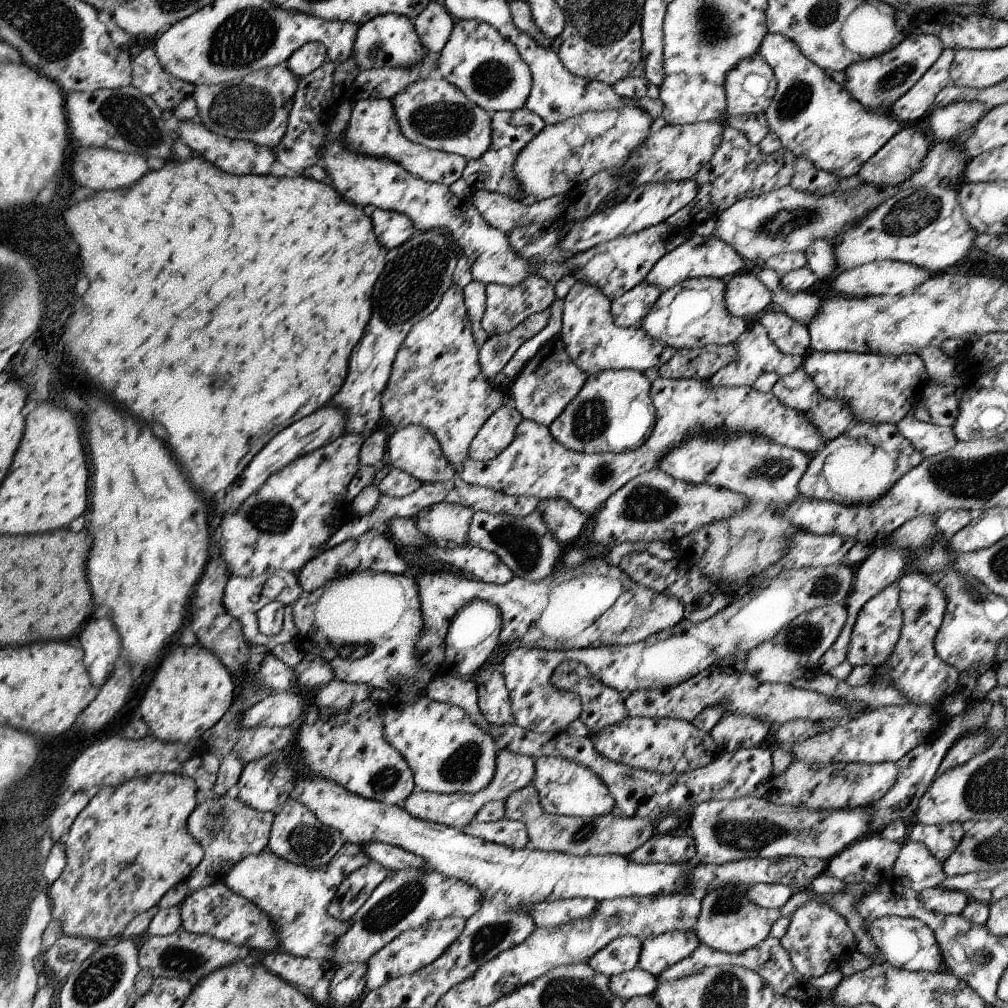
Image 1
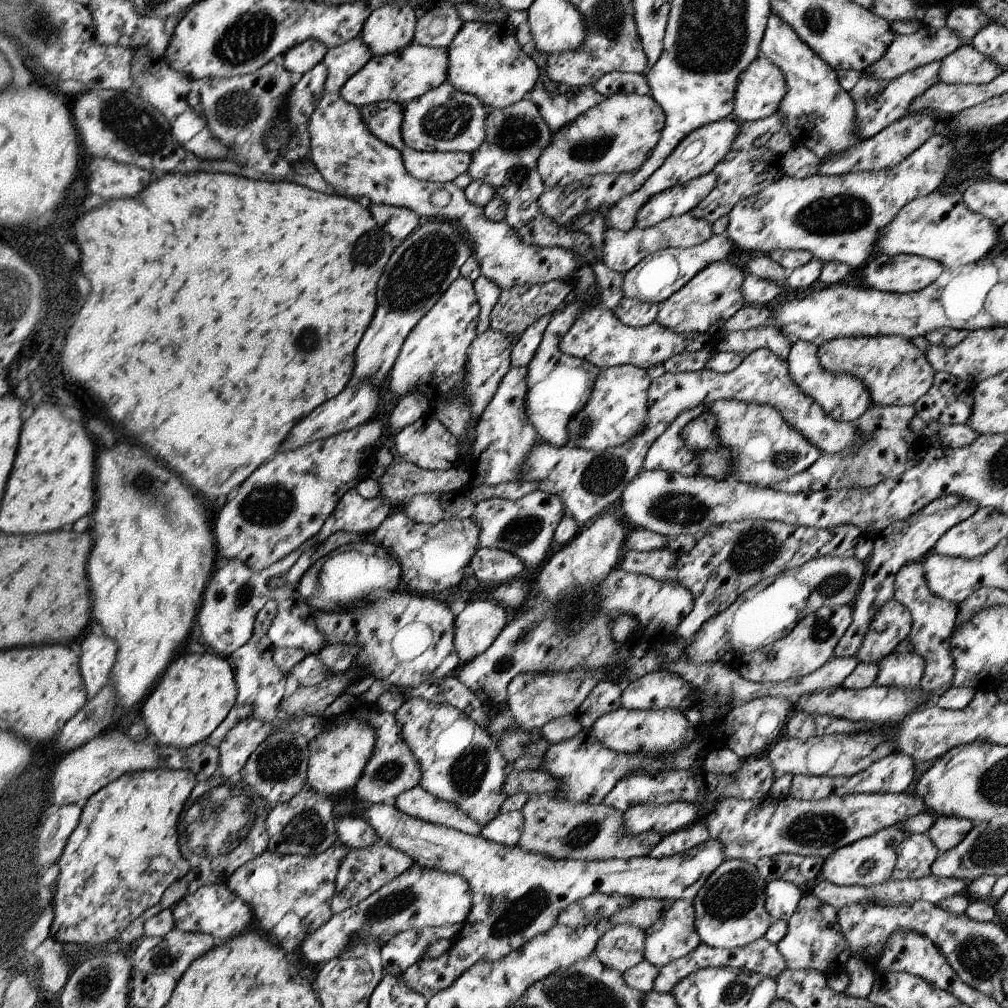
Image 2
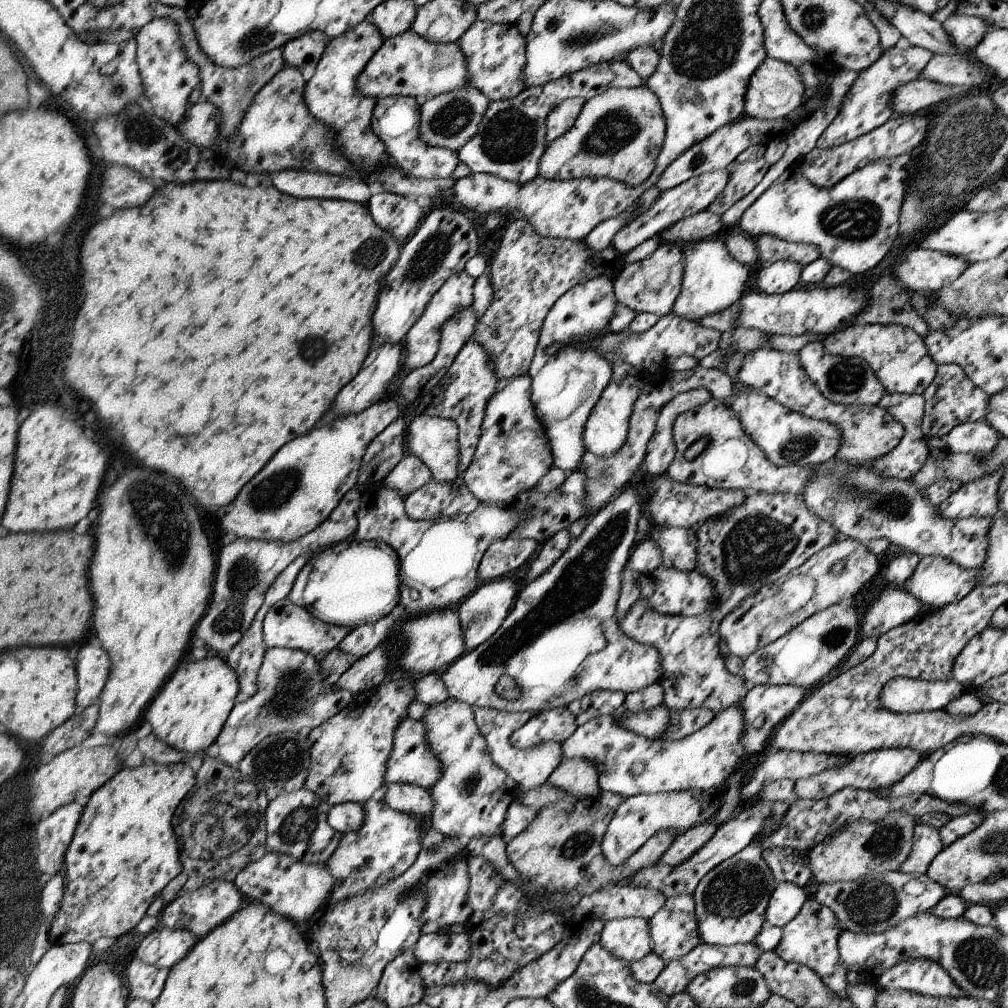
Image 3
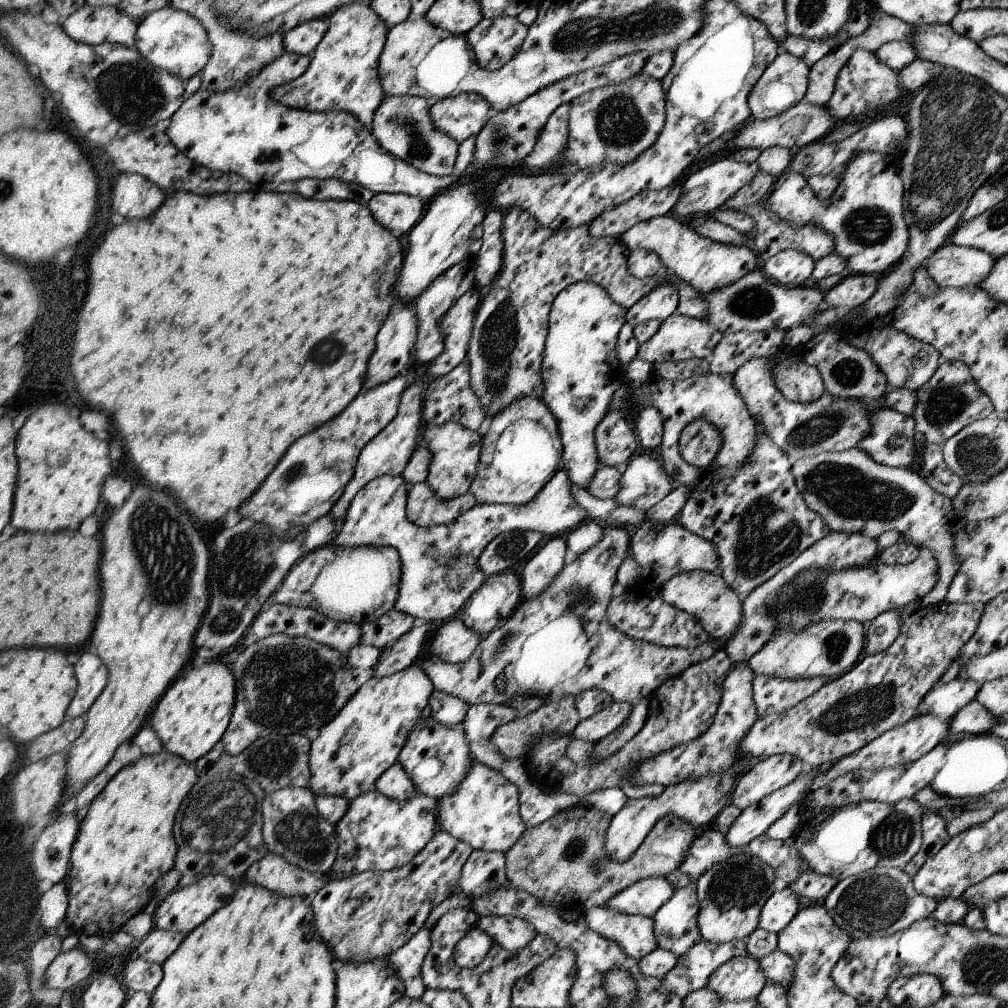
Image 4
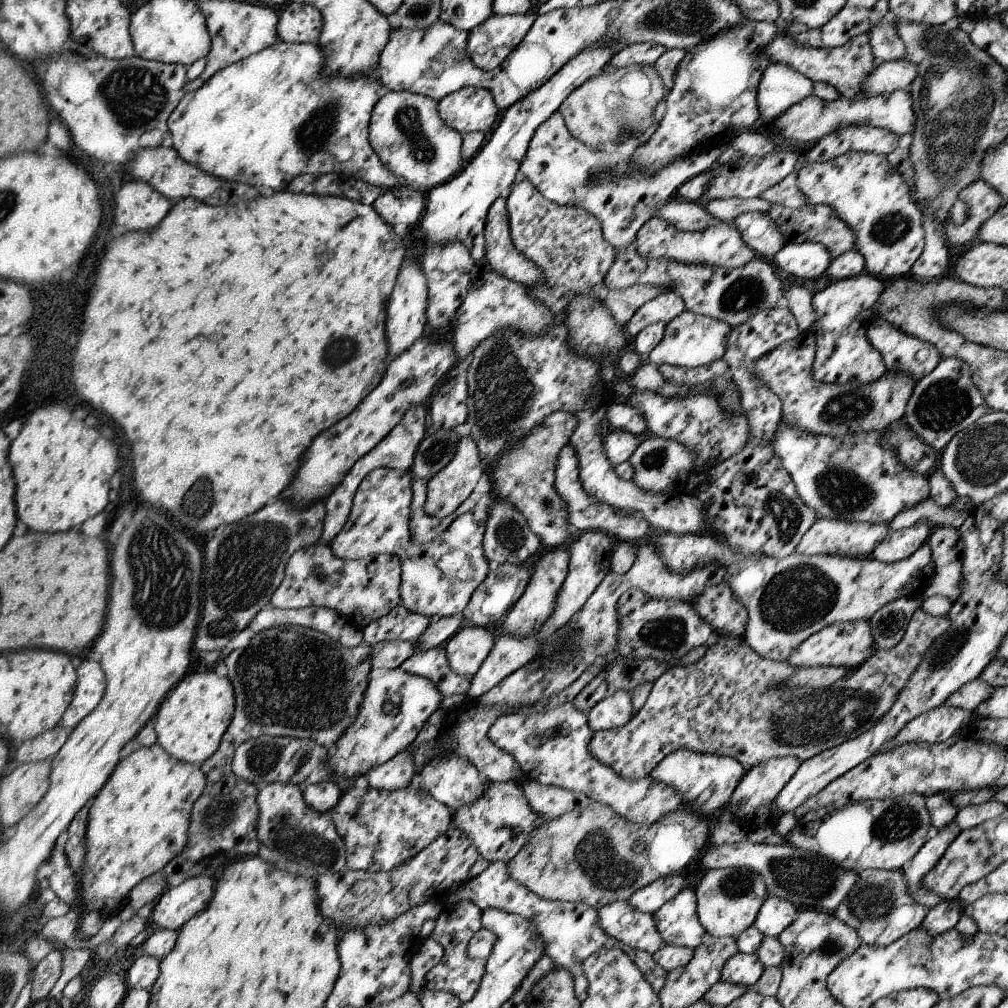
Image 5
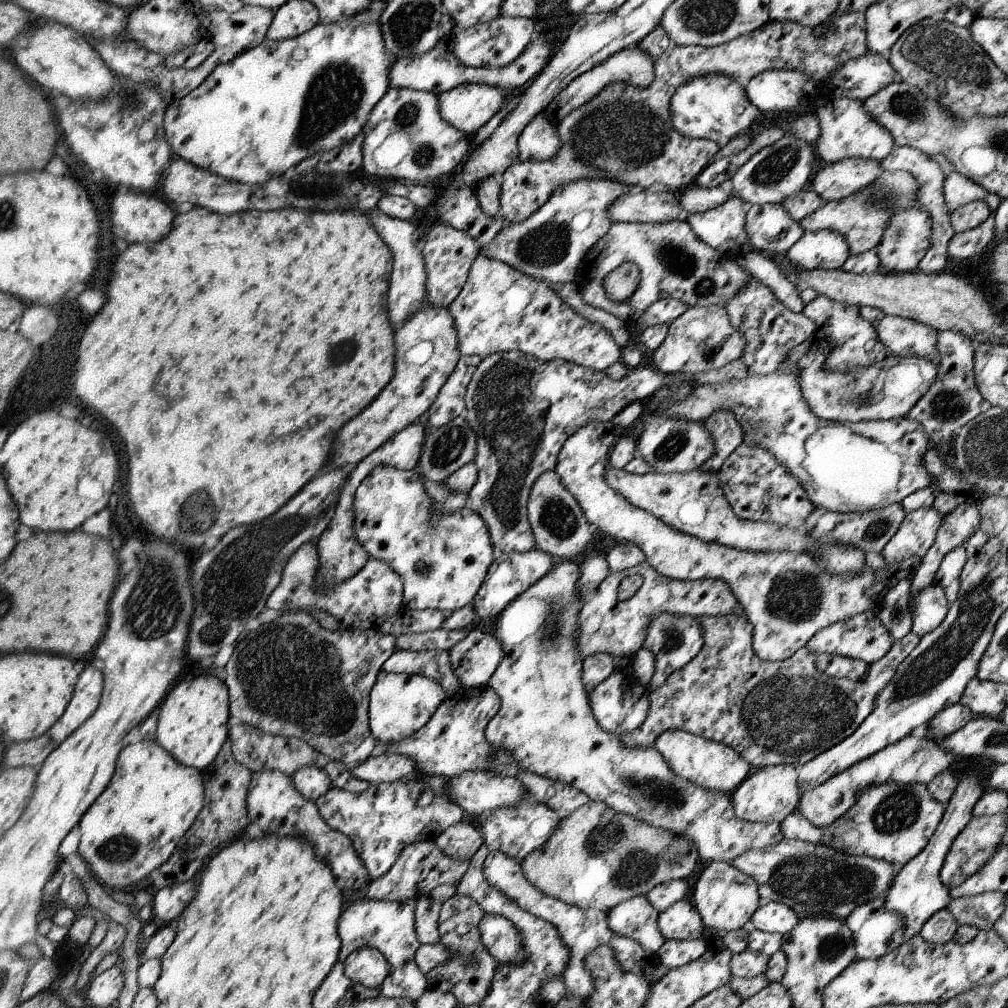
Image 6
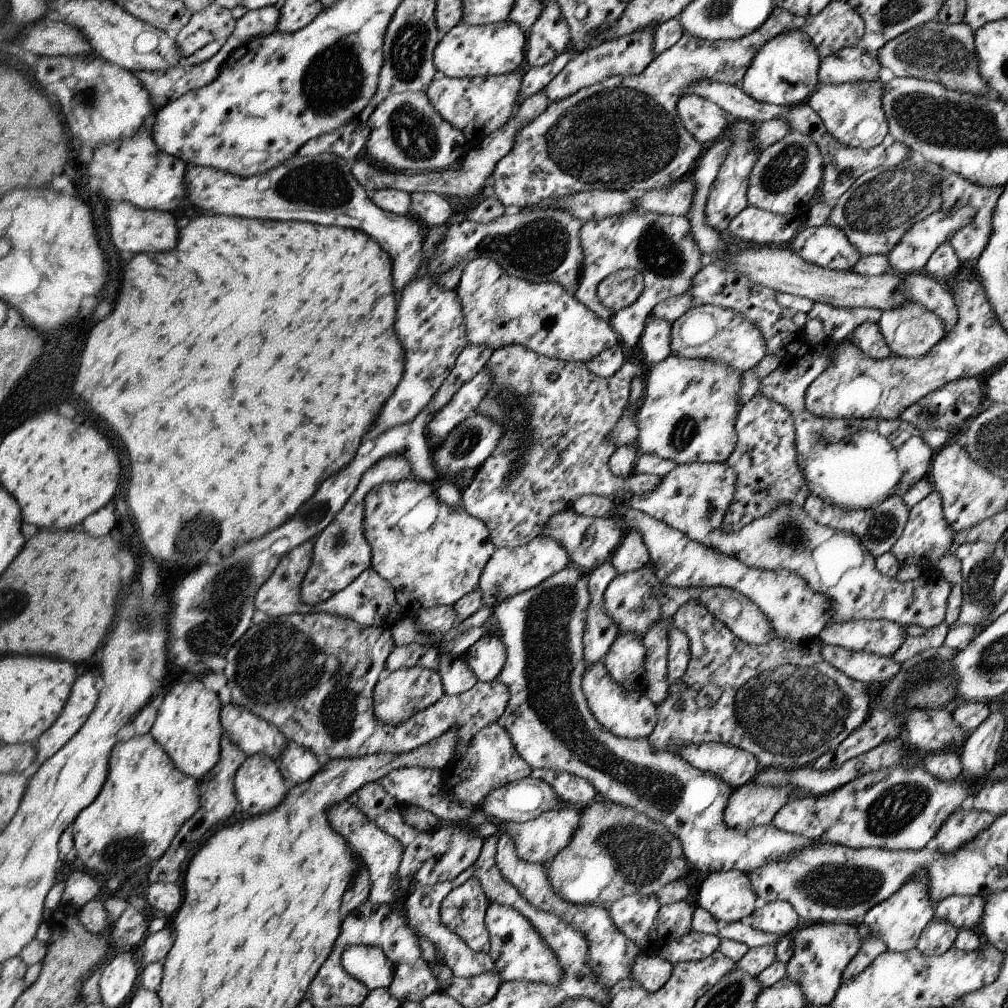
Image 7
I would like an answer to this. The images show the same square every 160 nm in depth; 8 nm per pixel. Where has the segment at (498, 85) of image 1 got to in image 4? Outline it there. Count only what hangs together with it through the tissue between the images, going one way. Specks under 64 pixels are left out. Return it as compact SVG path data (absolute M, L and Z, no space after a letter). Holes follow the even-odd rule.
M517 17L486 18L465 36L478 66L489 71L502 69L519 52L530 28Z

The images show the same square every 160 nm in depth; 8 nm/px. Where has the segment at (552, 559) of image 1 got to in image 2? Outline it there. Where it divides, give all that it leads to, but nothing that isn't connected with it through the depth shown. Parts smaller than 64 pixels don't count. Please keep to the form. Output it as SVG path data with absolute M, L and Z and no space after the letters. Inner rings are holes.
M536 491L512 501L500 498L488 498L478 503L468 516L480 528L480 547L506 550L522 558L529 570L542 568L542 562L547 561L555 551L554 532L566 515L566 506L558 496Z

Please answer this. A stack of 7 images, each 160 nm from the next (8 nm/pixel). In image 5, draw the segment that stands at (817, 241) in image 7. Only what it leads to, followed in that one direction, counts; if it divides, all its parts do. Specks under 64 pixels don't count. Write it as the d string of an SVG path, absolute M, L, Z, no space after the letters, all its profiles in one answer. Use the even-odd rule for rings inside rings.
M814 241L785 244L770 261L782 276L794 276L802 280L817 279L826 274L833 255L827 247Z

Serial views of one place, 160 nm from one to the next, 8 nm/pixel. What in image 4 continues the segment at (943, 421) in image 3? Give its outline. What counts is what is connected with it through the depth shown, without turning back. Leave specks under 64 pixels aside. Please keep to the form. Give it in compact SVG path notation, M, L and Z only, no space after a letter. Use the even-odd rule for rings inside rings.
M942 361L932 378L915 393L917 403L912 418L915 420L915 432L924 435L925 446L937 444L942 447L962 428L985 419L995 410L990 397L973 380L968 366L960 361Z

